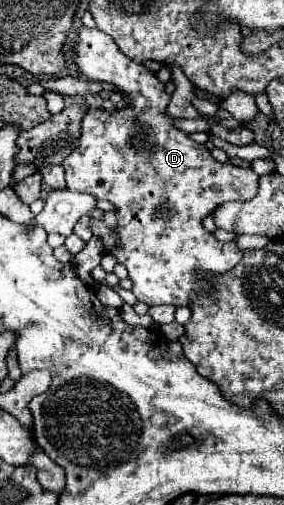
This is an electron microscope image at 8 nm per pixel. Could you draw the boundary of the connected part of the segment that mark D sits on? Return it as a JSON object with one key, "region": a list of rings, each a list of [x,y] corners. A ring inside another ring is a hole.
{"region":[[[79,29],[75,45],[75,63],[79,71],[93,81],[103,81],[117,85],[125,97],[125,109],[107,113],[103,109],[91,107],[83,119],[83,135],[79,147],[63,159],[67,189],[89,193],[95,199],[107,199],[115,205],[117,227],[109,229],[103,221],[91,221],[91,231],[101,239],[103,251],[113,255],[117,263],[125,265],[129,279],[133,283],[131,291],[143,303],[151,305],[189,305],[191,291],[197,291],[199,283],[193,273],[197,269],[225,273],[233,269],[243,257],[235,243],[221,243],[203,227],[203,219],[211,215],[221,203],[227,201],[249,201],[257,195],[257,173],[249,167],[237,167],[231,163],[217,163],[205,145],[197,145],[187,131],[181,131],[173,125],[173,117],[167,115],[167,105],[171,95],[165,91],[165,83],[157,79],[155,73],[143,65],[125,57],[117,43],[101,33],[99,29]]]}

